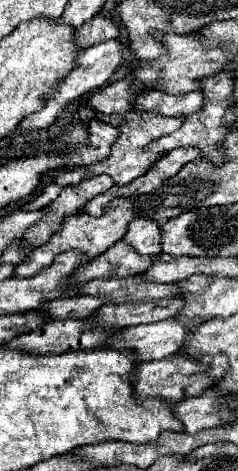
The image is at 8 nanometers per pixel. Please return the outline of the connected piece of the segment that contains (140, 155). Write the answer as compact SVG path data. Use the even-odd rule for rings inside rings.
M128 111L124 117L98 117L100 121L104 123L110 123L114 125L120 133L118 133L118 139L112 143L112 151L110 151L110 157L100 161L100 163L94 163L94 165L86 165L86 167L72 167L72 169L60 169L60 173L54 177L54 183L58 185L72 185L72 183L80 183L82 179L90 179L94 175L102 175L106 173L108 177L112 177L114 185L128 185L130 181L134 181L136 177L140 177L142 173L146 173L150 169L150 165L160 159L162 155L160 153L148 153L144 151L144 147L148 147L154 139L160 139L172 131L176 131L180 127L180 121L178 117L162 117L162 115L156 115L156 113L134 113L134 111Z

